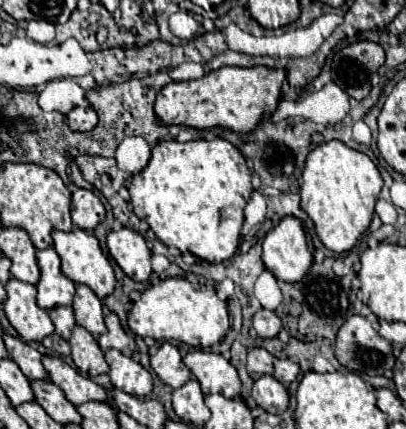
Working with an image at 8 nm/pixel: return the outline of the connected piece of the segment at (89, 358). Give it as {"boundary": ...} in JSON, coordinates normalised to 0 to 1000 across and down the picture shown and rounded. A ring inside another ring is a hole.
{"boundary":[[[187,760],[177,769],[172,807],[177,807],[177,839],[202,872],[241,876],[271,862],[266,844],[256,839],[256,821],[246,816],[236,788],[212,765]]]}

